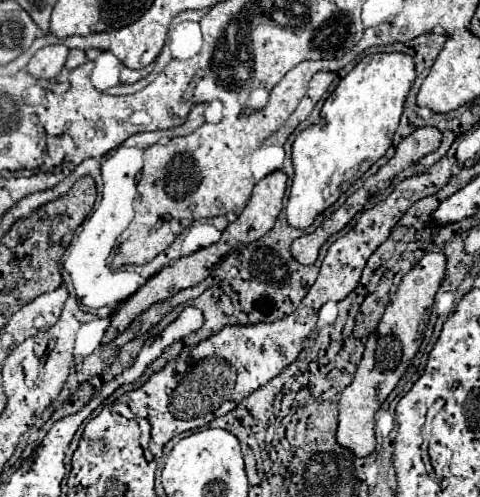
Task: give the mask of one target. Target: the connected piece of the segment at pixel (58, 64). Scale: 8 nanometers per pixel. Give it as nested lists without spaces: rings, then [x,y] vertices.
[[[65,45],[43,47],[33,55],[33,59],[27,65],[27,71],[35,79],[55,79],[67,61],[67,53],[69,49]]]

